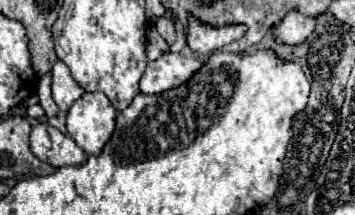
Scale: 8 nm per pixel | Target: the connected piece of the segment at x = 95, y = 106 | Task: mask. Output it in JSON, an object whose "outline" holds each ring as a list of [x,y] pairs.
{"outline":[[[85,92],[67,112],[69,136],[85,154],[101,154],[115,130],[117,110],[103,92]]]}

